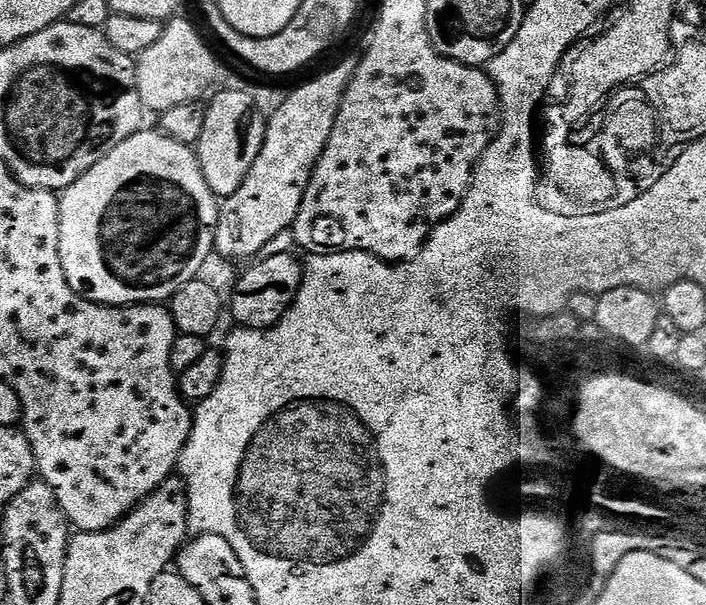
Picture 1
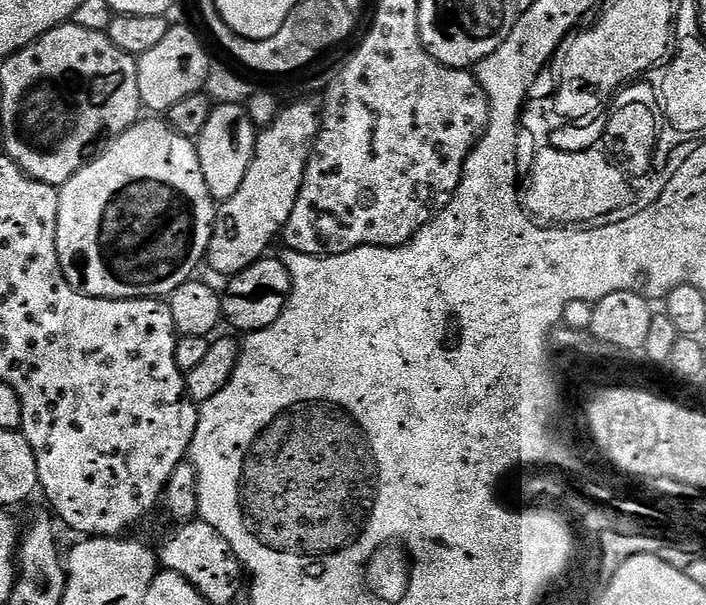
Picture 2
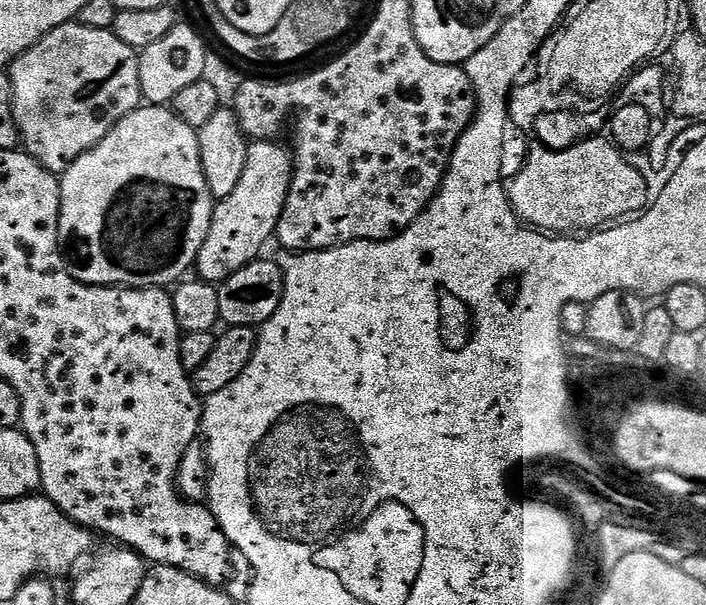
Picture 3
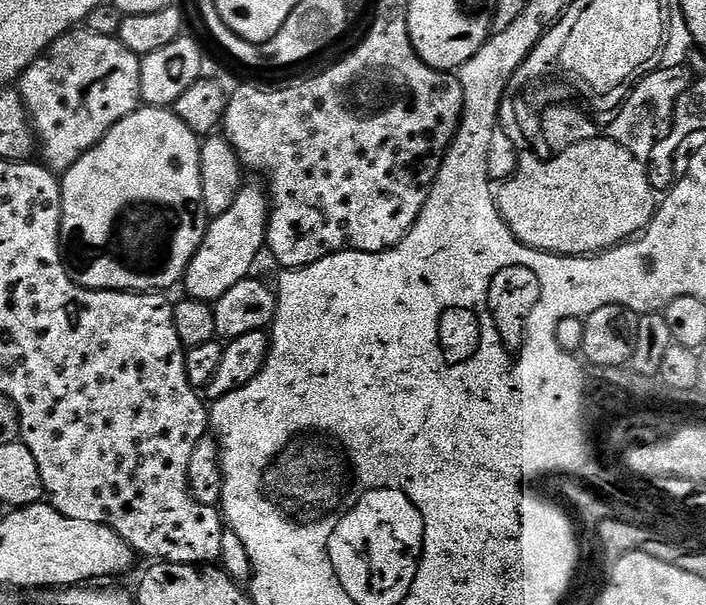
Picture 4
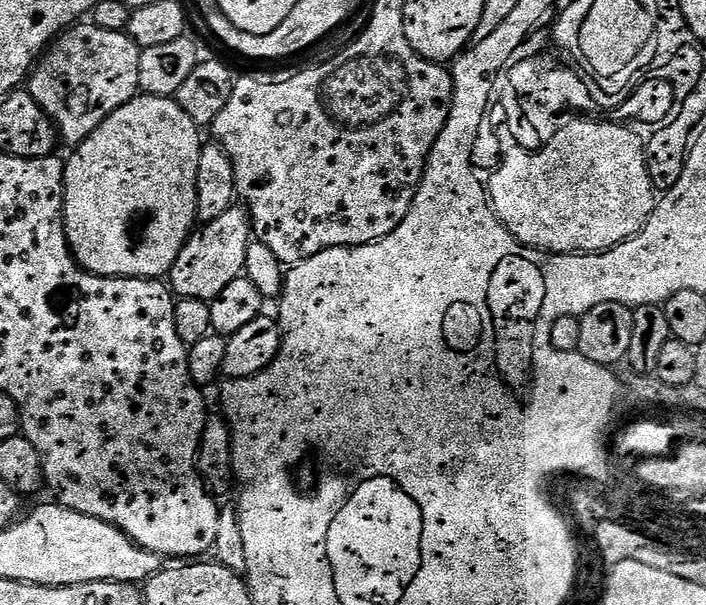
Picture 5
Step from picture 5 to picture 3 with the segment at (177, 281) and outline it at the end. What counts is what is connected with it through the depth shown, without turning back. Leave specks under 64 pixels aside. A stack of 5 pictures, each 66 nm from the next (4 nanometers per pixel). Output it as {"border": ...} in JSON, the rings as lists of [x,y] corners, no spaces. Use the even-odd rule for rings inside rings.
{"border":[[[271,141],[253,143],[248,149],[248,165],[242,170],[242,178],[238,180],[234,194],[215,205],[210,234],[198,254],[194,269],[195,275],[205,284],[223,285],[232,276],[236,276],[249,266],[255,265],[259,261],[256,259],[259,258],[260,251],[268,243],[273,243],[276,227],[284,213],[288,191],[292,185],[292,156],[287,147],[282,148],[279,144]]]}

